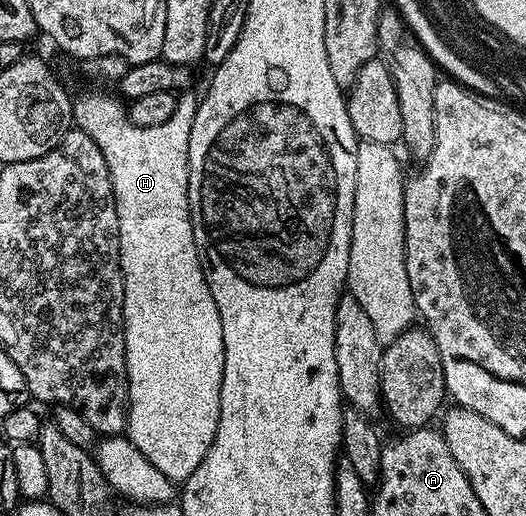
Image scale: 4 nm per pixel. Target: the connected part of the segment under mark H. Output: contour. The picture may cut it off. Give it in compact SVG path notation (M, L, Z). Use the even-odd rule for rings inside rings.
M185 91L177 97L175 112L166 123L159 127L139 127L131 123L128 108L120 98L115 98L103 93L91 93L77 97L73 102L73 120L76 128L90 135L98 144L104 159L107 161L108 173L111 175L112 191L115 195L116 215L119 217L120 233L120 267L124 275L124 303L123 315L125 316L125 370L129 384L129 418L125 424L127 439L143 451L147 460L159 467L167 480L174 483L184 483L195 467L203 463L203 455L211 447L215 439L215 431L219 427L219 399L221 398L221 384L223 383L223 363L225 362L225 348L223 347L223 323L219 319L219 311L210 288L207 287L204 266L198 255L197 244L194 241L193 224L190 221L189 207L189 155L191 128L198 110L199 99L194 92Z

